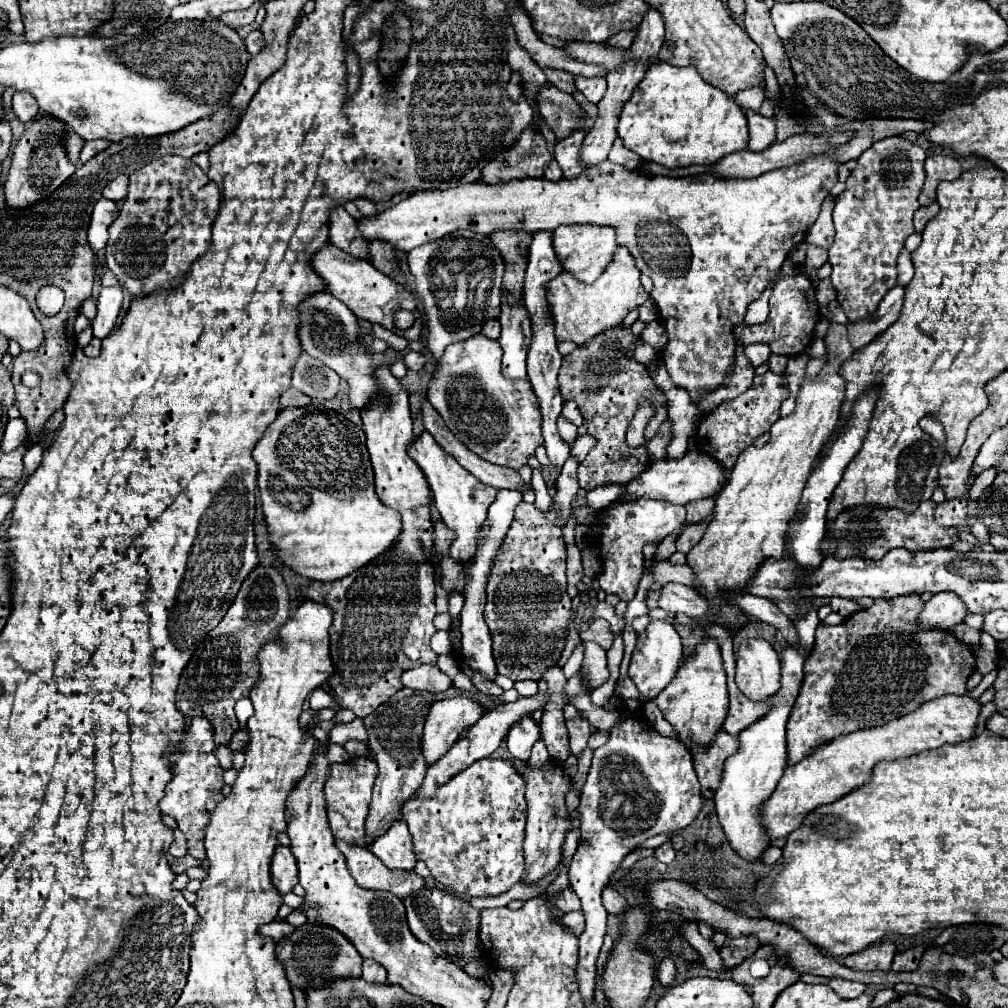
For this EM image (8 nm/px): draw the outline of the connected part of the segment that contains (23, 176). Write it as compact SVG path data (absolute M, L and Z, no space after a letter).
M40 117L26 123L26 131L14 147L12 167L4 183L6 203L12 209L26 209L26 205L34 205L34 201L50 197L50 193L54 193L54 189L58 189L76 171L62 147L64 127L66 125L54 117Z

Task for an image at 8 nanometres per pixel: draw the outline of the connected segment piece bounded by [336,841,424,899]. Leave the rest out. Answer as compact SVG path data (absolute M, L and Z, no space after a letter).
M336 841L336 847L344 853L350 875L364 889L382 889L404 899L406 895L424 887L424 877L416 875L414 871L390 871L366 847L354 847L346 841Z

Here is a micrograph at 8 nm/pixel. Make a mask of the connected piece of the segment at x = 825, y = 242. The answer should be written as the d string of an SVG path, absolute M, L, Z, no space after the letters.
M826 197L822 203L822 211L816 219L816 223L808 229L806 235L806 243L822 247L822 249L830 249L830 245L834 243L834 223L832 223L832 209L834 209L834 197Z

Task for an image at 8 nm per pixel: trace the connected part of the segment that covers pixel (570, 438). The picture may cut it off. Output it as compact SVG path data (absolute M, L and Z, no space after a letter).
M564 417L558 419L558 431L560 431L560 437L566 441L566 443L574 443L576 439L576 425L572 425L570 421L566 421Z

